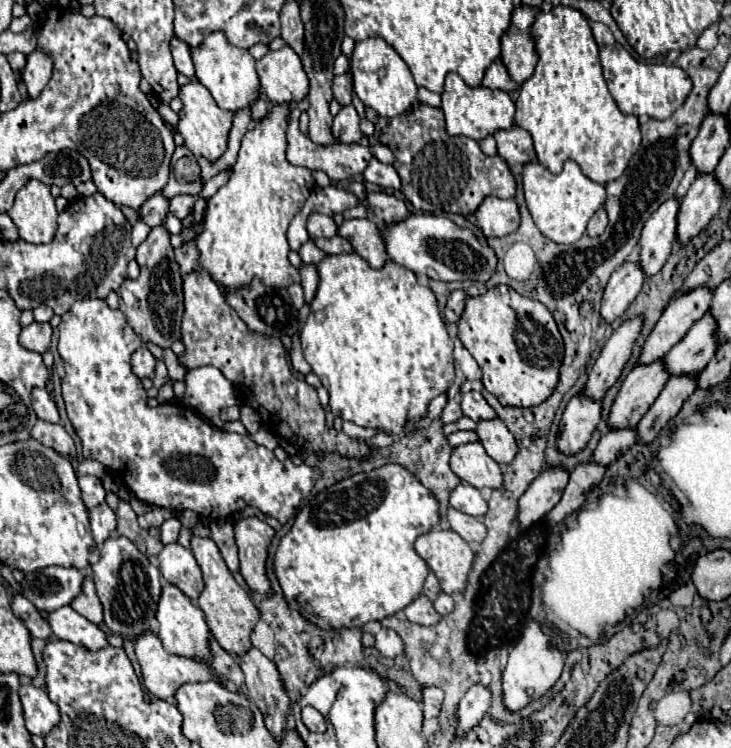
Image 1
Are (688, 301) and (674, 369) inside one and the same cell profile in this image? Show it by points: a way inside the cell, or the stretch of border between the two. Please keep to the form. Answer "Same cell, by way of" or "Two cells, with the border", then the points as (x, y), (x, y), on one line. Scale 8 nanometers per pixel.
Two cells, with the border (664, 358), (665, 354), (685, 337), (691, 326), (697, 320), (700, 320), (705, 315), (705, 312), (710, 311)

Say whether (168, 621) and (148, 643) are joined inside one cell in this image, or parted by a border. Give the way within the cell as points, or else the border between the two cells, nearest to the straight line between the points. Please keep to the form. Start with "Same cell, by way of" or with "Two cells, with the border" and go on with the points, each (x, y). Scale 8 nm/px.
Two cells, with the border (156, 632), (169, 654), (184, 656), (185, 658), (208, 664)

